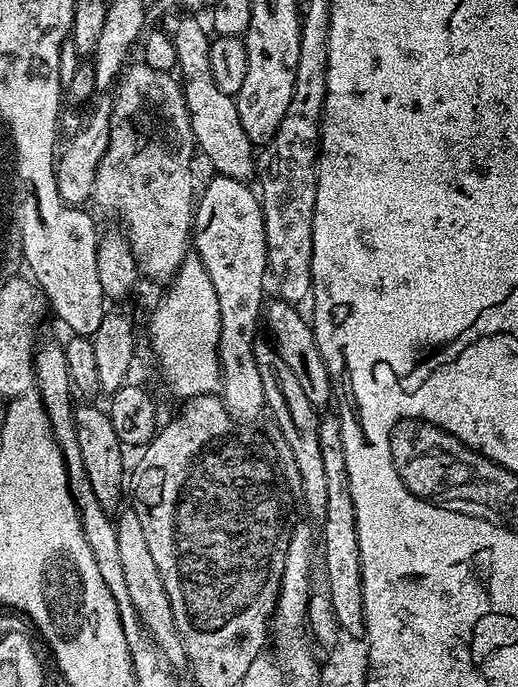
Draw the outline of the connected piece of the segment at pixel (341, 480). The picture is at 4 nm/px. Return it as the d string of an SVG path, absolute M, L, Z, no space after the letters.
M335 415L324 416L320 421L318 442L322 446L322 463L326 465L326 490L330 490L330 498L326 498L326 514L322 521L324 527L324 544L322 540L322 556L324 552L323 579L330 586L330 602L334 605L334 614L340 623L341 633L364 636L364 603L362 602L362 562L358 550L358 526L354 514L354 498L350 498L350 486L346 474L346 454L342 450L342 430L340 421Z

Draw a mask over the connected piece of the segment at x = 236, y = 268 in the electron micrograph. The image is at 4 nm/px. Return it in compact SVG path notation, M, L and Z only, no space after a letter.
M216 174L211 177L213 180L204 188L204 193L199 193L198 199L194 204L194 231L190 236L191 243L194 245L194 254L206 266L206 274L210 274L210 282L214 286L214 294L218 294L218 314L220 315L220 387L222 399L226 410L237 422L248 422L244 420L256 420L260 415L265 415L266 405L264 403L264 391L262 390L262 378L258 375L258 366L254 363L254 342L258 339L257 328L262 322L262 309L266 303L264 296L264 280L266 284L266 273L268 271L268 243L266 242L266 226L264 225L264 215L260 205L259 195L255 191L248 189L249 185L242 180L226 178Z

